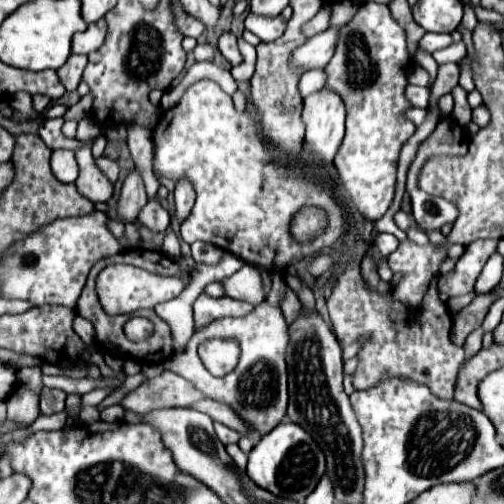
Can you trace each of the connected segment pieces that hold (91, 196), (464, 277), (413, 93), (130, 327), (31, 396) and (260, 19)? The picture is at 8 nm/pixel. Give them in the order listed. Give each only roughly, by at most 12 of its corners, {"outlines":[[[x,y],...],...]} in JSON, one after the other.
{"outlines":[[[93,139],[75,151],[75,185],[89,201],[107,203],[113,183],[95,165]],[[497,241],[467,245],[455,269],[439,275],[449,297],[471,293]],[[407,85],[407,101],[413,107],[425,109],[429,103],[429,89]],[[133,317],[124,332],[132,341],[153,333],[153,324],[145,317]],[[25,387],[7,399],[7,419],[39,417],[39,397]],[[247,13],[245,29],[261,41],[283,35],[287,19],[281,15]]]}

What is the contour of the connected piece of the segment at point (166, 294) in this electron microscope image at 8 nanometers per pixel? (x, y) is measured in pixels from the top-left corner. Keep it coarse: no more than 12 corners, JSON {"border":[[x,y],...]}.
{"border":[[107,265],[95,289],[107,315],[169,301],[179,277]]}

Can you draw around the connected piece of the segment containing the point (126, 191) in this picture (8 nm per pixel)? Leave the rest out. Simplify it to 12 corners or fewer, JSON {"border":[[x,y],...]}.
{"border":[[131,169],[123,181],[119,215],[125,223],[137,219],[147,203],[141,173]]}

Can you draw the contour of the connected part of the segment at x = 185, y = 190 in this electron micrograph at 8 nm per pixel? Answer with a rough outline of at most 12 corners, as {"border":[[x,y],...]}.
{"border":[[183,179],[175,183],[175,211],[177,221],[187,219],[195,191]]}

